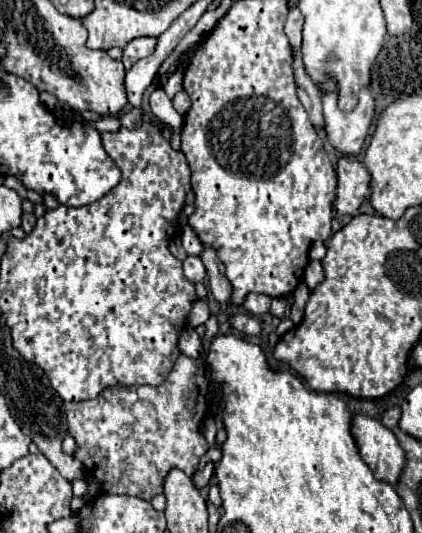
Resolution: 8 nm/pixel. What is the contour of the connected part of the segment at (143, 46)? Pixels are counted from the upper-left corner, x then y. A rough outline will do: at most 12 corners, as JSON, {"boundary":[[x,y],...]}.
{"boundary":[[138,37],[124,47],[122,63],[130,69],[152,55],[156,37]]}

